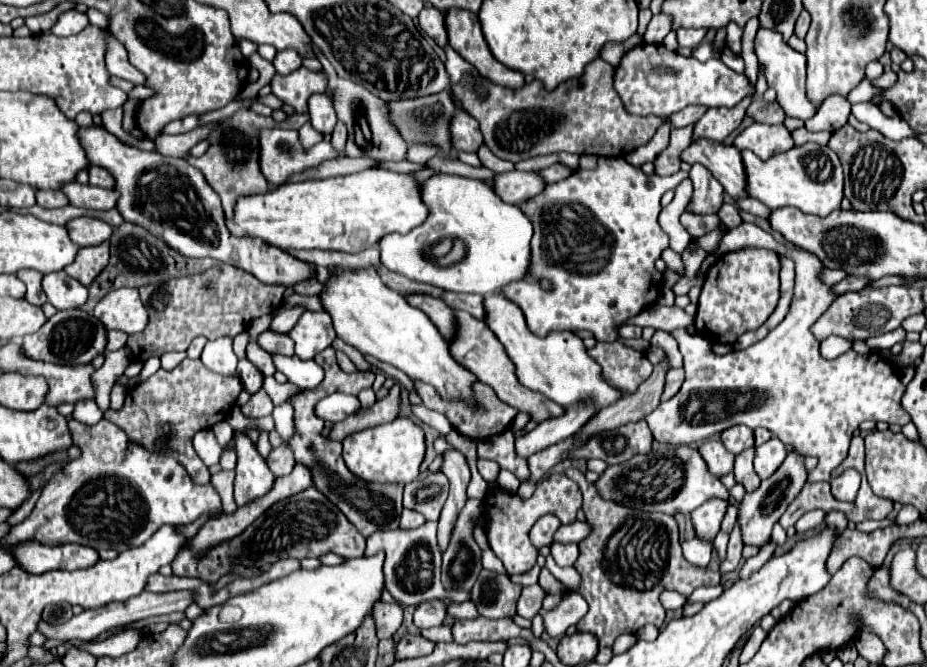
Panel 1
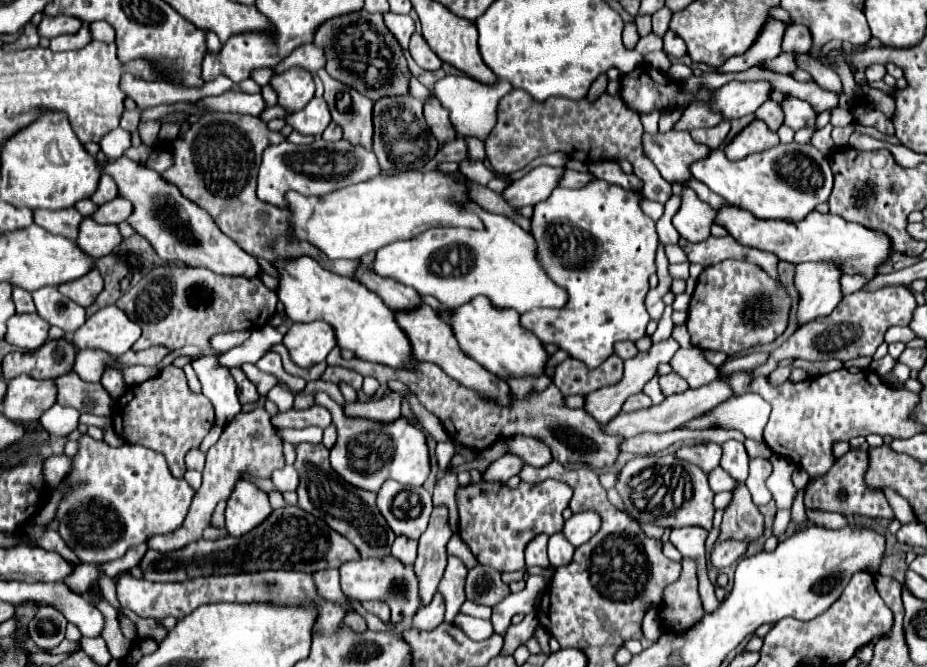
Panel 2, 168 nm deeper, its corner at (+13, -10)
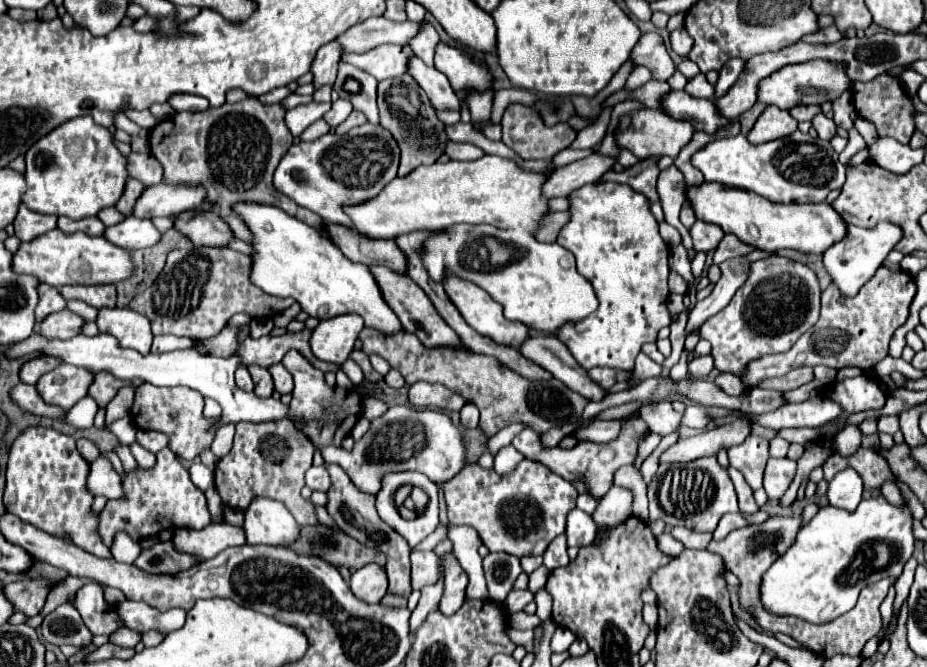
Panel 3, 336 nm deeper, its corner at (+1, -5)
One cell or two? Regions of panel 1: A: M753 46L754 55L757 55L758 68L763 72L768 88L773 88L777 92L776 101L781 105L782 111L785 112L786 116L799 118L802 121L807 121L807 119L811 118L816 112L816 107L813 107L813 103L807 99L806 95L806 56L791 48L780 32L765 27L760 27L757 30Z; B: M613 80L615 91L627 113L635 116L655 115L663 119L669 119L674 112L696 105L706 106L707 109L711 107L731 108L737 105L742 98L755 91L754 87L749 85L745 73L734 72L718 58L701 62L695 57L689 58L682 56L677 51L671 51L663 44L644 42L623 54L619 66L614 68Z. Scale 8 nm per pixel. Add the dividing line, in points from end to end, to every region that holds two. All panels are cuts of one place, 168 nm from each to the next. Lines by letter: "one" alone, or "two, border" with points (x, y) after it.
A: one
B: one

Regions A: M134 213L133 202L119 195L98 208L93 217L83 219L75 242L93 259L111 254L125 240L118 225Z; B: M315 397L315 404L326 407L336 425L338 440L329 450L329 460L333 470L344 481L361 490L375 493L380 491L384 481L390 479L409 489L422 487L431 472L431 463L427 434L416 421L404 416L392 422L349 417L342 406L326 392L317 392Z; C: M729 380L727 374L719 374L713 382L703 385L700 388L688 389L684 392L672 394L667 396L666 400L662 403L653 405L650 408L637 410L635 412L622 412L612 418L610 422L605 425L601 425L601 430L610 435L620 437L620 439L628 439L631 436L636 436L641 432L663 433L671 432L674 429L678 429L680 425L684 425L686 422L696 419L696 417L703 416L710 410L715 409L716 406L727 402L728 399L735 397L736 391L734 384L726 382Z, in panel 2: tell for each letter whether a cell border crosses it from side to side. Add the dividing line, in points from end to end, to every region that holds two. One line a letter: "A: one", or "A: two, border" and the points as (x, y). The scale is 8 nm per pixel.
A: two, border (93, 217), (95, 221), (100, 223), (117, 225)
B: one
C: one

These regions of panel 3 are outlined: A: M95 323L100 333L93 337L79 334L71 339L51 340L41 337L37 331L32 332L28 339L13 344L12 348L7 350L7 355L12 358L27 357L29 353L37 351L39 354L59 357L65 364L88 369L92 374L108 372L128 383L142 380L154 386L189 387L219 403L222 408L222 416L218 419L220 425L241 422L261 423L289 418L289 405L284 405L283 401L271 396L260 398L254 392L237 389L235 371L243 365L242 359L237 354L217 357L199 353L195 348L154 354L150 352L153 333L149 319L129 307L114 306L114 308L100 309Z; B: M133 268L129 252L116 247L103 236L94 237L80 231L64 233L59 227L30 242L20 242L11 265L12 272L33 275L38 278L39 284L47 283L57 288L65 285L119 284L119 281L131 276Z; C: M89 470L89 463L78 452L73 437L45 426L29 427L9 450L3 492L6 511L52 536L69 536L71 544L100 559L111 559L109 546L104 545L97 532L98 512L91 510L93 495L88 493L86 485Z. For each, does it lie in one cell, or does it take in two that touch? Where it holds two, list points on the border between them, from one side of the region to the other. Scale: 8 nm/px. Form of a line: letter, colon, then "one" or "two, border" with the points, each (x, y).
A: two, border (100, 333), (108, 332), (122, 347), (135, 349), (142, 354), (149, 352)
B: one
C: one

